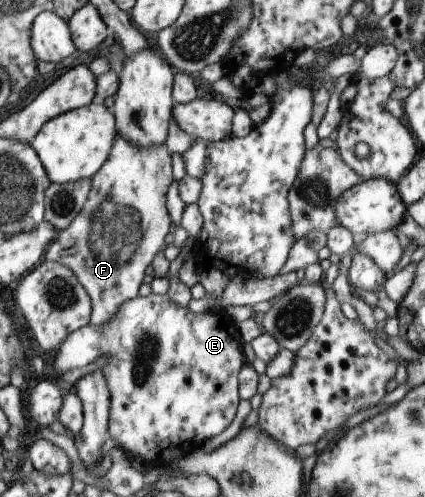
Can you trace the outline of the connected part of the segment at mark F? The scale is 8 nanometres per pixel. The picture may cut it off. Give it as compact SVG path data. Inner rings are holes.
M116 134L108 159L92 178L91 190L84 207L65 230L57 232L54 241L47 247L46 262L53 261L69 267L90 296L90 325L100 327L108 323L118 313L122 303L139 296L138 290L143 283L146 267L165 248L164 241L170 233L172 221L166 207L166 196L172 181L172 158L166 144L142 149Z

